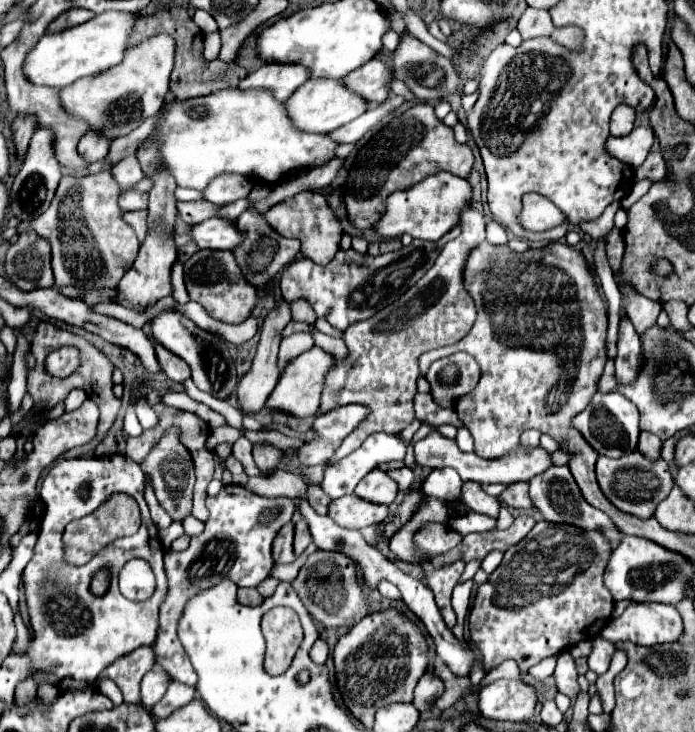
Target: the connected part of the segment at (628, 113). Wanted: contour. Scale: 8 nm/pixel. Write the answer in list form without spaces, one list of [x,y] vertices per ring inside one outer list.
[[[618,105],[612,113],[612,123],[610,123],[610,133],[612,135],[626,135],[634,129],[634,119],[636,111],[628,105]]]

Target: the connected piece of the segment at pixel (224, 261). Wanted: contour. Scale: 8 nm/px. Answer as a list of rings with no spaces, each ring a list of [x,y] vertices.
[[[198,251],[184,263],[184,281],[192,301],[198,301],[214,319],[238,325],[250,317],[258,303],[258,291],[236,265],[232,251]]]

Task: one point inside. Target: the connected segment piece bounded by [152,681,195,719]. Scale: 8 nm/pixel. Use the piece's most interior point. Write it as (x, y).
(177, 696)

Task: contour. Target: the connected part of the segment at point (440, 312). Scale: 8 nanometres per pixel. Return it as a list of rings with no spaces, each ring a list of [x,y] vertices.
[[[470,207],[462,213],[460,237],[442,247],[434,265],[426,271],[418,285],[410,287],[398,301],[394,301],[394,305],[376,313],[370,321],[360,321],[358,325],[352,325],[352,329],[344,331],[350,357],[346,361],[338,361],[332,373],[328,373],[320,407],[330,411],[340,405],[360,403],[370,407],[372,413],[366,421],[362,421],[358,431],[352,431],[342,441],[340,449],[328,463],[334,463],[358,449],[370,433],[400,433],[416,419],[412,399],[416,395],[416,379],[420,377],[418,357],[430,349],[460,341],[470,333],[478,315],[474,299],[464,285],[464,269],[470,253],[482,245],[482,241],[486,241],[484,219],[474,207]]]

